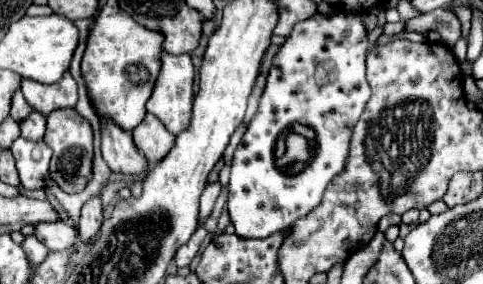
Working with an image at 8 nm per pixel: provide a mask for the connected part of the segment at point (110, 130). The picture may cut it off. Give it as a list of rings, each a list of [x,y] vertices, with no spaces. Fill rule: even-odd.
[[[109,117],[101,119],[101,153],[111,171],[139,175],[149,169],[147,159],[137,151],[131,135]]]

